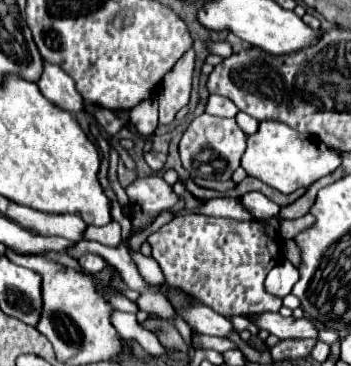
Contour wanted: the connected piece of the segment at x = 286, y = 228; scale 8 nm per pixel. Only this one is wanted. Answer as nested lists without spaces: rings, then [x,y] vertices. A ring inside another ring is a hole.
[[[307,213],[307,215],[293,220],[280,219],[279,226],[281,235],[286,240],[292,240],[303,230],[311,227],[314,221],[315,218],[311,213]]]

